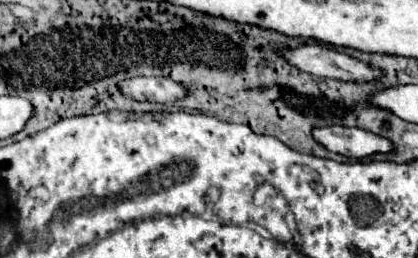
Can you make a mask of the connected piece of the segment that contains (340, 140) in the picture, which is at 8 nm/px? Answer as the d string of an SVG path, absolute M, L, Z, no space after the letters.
M344 125L312 127L312 137L318 143L322 143L328 151L346 157L368 157L374 153L392 151L392 143L388 139L356 127L344 127Z

